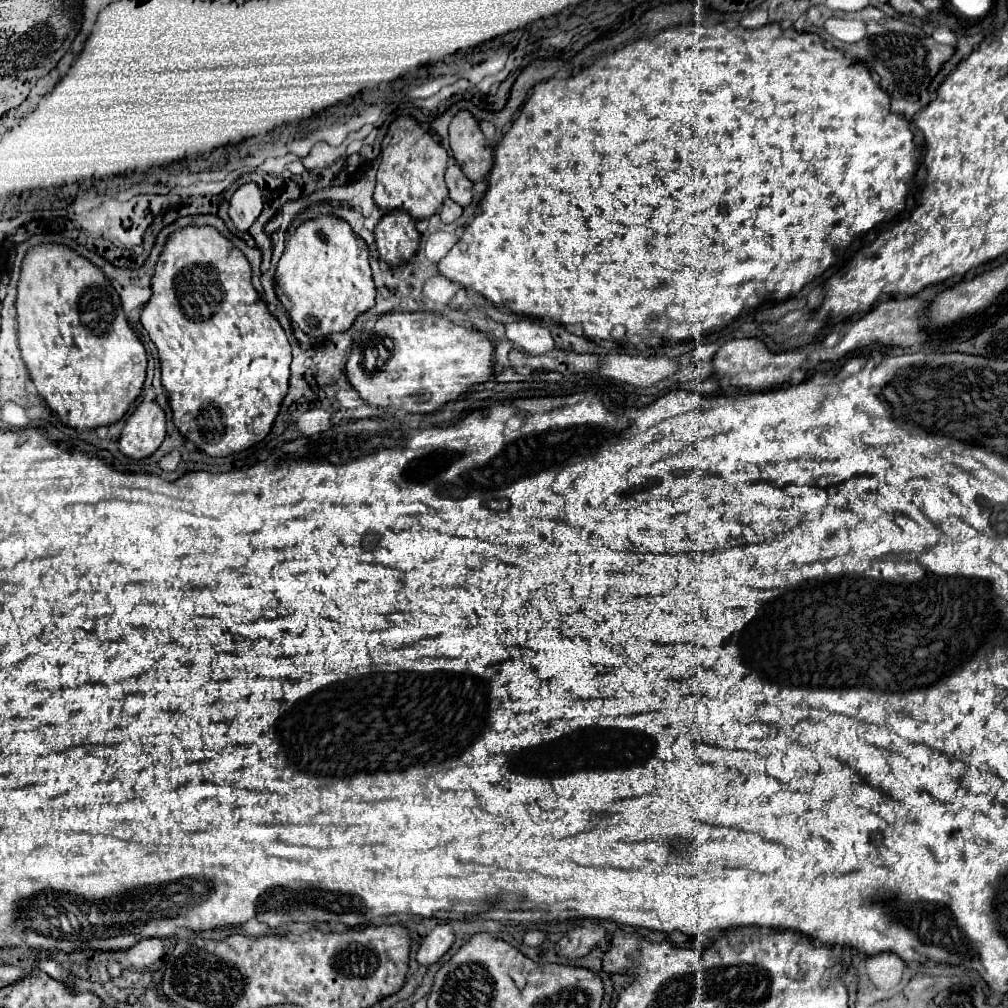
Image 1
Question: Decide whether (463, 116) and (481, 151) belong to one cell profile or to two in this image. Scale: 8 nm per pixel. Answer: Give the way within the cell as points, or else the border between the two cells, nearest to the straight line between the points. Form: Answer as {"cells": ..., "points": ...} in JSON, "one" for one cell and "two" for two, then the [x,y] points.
{"cells":"one","points":[[471,142]]}

